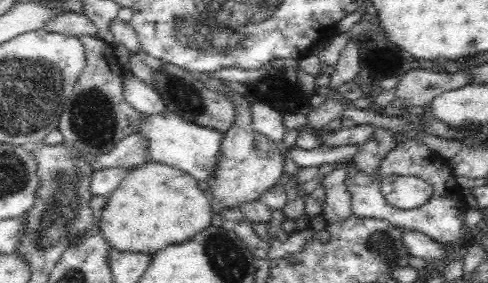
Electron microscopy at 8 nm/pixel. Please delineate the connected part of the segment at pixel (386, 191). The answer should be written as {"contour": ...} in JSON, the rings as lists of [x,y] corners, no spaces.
{"contour":[[[388,175],[380,179],[380,192],[392,207],[406,210],[424,205],[432,197],[432,186],[414,176]]]}

